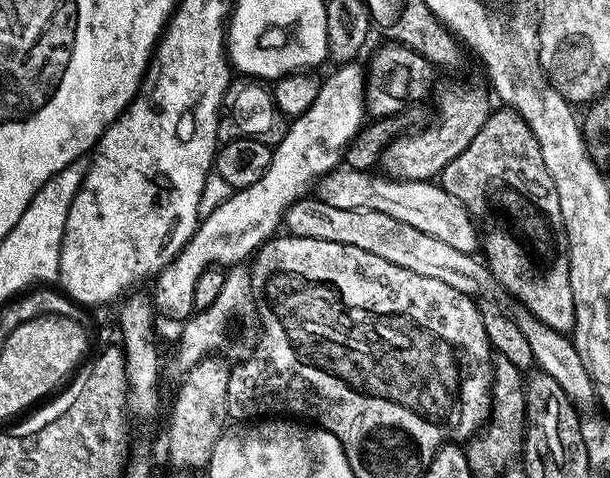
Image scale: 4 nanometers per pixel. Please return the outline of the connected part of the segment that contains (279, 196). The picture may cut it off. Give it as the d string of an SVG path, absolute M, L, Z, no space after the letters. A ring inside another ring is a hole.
M358 61L336 65L335 71L328 78L322 79L317 92L317 100L313 100L309 109L288 125L285 136L272 149L271 163L269 168L265 168L265 176L261 176L261 180L257 180L257 184L249 184L249 188L232 192L225 200L225 204L213 208L213 212L209 212L209 216L201 219L199 227L193 232L191 239L183 245L179 255L154 279L153 310L158 317L160 314L161 317L168 318L169 321L176 322L176 324L186 322L195 310L193 288L197 288L197 279L200 278L201 272L205 272L209 266L230 268L246 263L259 247L276 237L278 230L275 229L280 229L283 215L287 213L287 209L299 199L308 197L310 190L307 189L310 186L312 189L319 179L329 171L336 169L344 161L347 146L353 140L355 133L365 124L367 84L364 67L361 68L359 65Z

